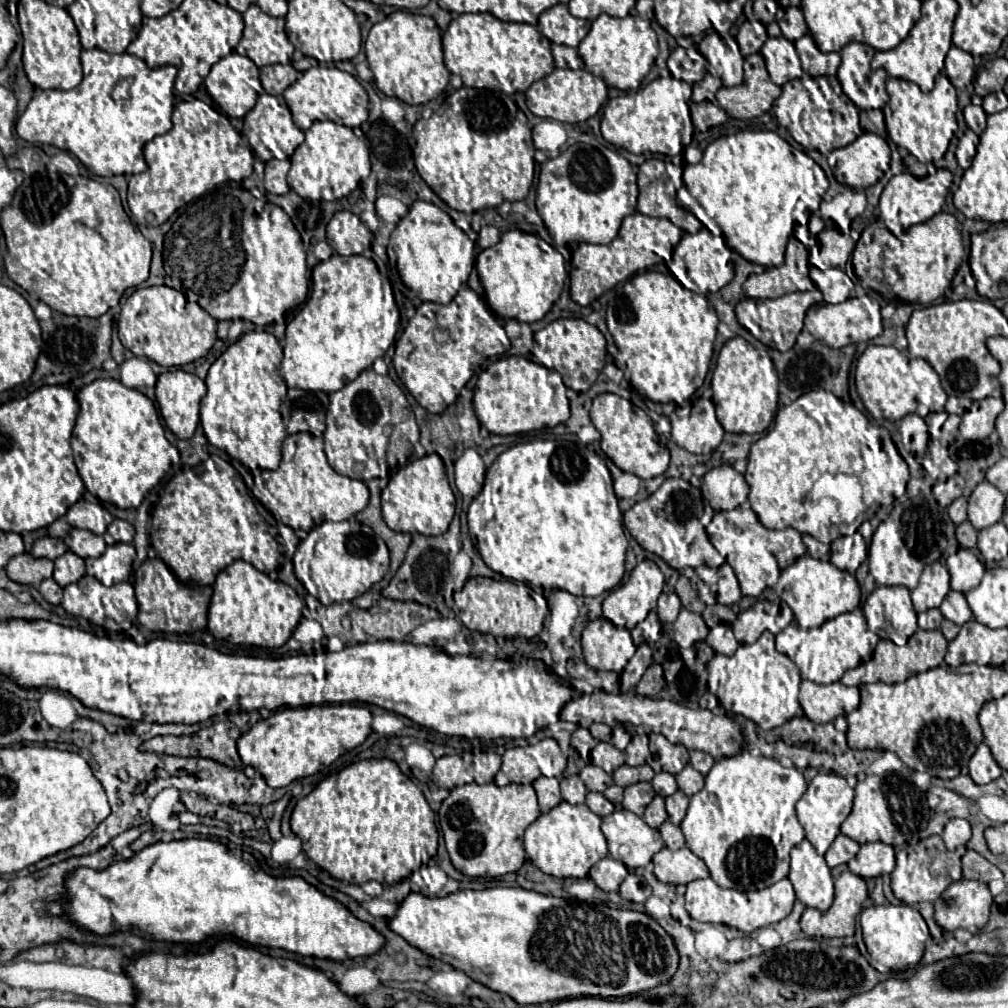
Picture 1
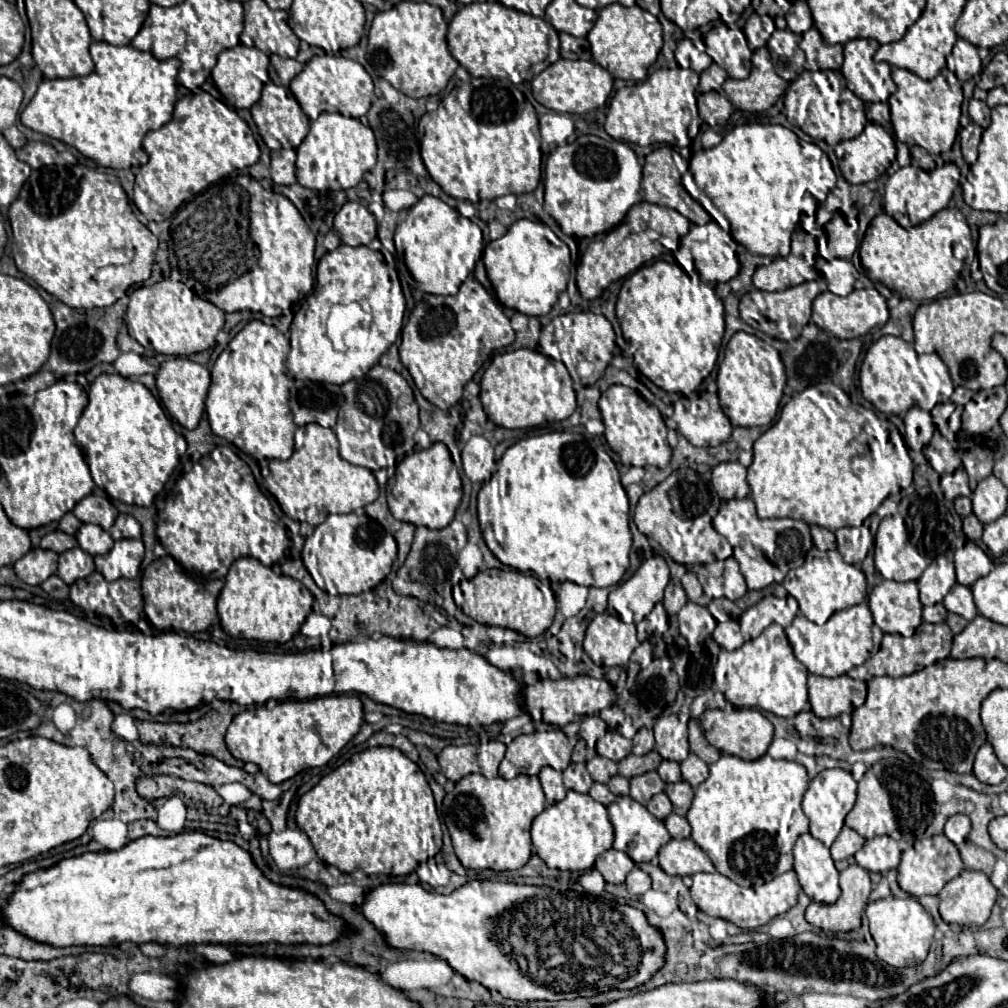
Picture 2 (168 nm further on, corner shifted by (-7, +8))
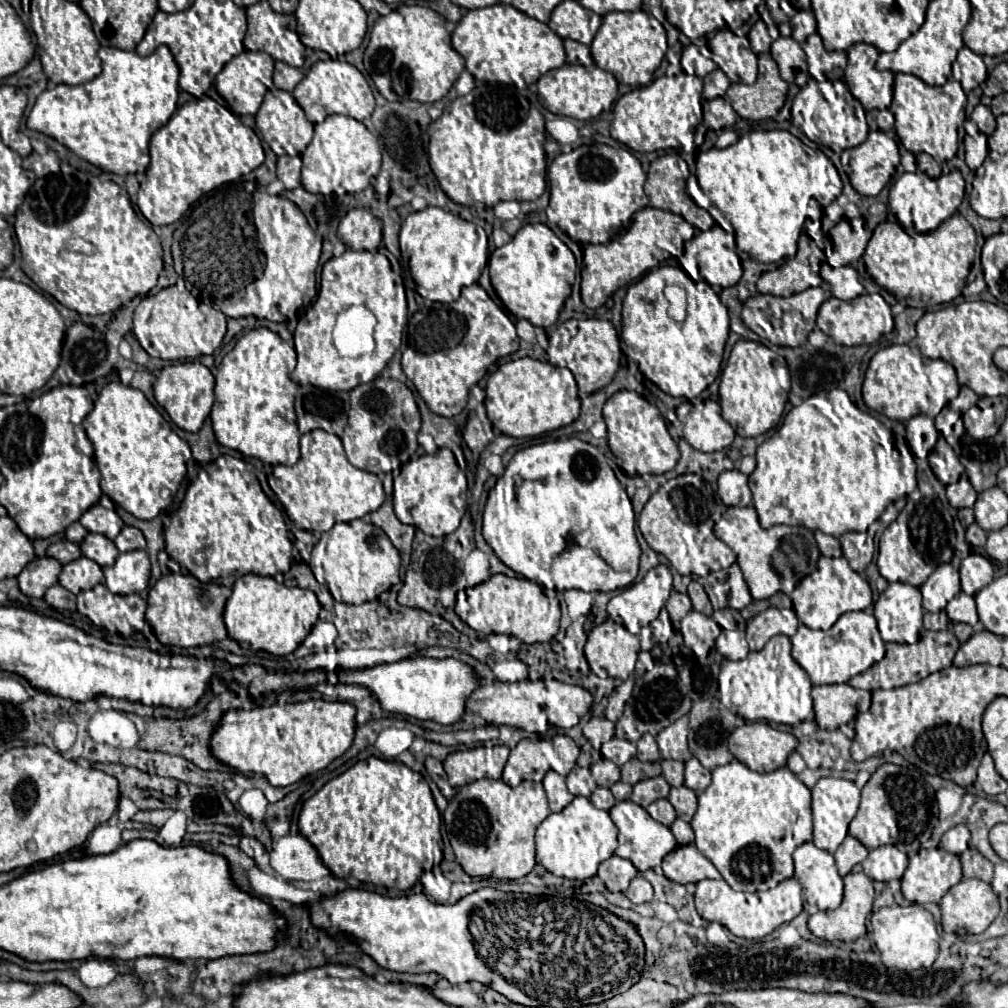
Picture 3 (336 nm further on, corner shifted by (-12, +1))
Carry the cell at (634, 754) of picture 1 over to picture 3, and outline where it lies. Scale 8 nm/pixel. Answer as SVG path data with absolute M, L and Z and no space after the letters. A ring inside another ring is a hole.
M643 734L641 740L637 742L637 758L641 762L657 762L657 760L661 760L657 742L655 742L655 738L651 734Z

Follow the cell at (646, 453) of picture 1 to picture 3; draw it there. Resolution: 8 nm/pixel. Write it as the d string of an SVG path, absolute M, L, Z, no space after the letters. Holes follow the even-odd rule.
M629 390L615 392L605 402L602 414L609 432L609 448L617 458L617 466L623 468L629 476L665 474L675 468L679 460L677 444L669 436L661 412L653 404L649 404L643 396Z

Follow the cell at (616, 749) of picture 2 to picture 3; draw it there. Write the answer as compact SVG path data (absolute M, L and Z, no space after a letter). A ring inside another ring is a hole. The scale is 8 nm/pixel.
M611 738L609 742L605 742L601 746L601 752L605 758L609 758L611 762L615 762L617 766L623 766L625 762L629 762L635 756L635 744L629 740L621 740L621 738Z

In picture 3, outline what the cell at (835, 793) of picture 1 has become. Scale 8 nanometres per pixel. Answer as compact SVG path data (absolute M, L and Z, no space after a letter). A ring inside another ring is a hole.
M821 778L811 792L813 792L813 844L833 854L847 836L849 822L857 814L861 790L855 786L855 782L845 778Z

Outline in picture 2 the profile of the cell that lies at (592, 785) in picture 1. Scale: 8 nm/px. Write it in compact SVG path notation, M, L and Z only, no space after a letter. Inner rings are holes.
M600 755L592 757L586 765L588 765L588 773L590 773L592 779L598 781L598 783L608 783L608 781L618 773L616 763L610 761L610 759L606 759L606 757L600 757Z

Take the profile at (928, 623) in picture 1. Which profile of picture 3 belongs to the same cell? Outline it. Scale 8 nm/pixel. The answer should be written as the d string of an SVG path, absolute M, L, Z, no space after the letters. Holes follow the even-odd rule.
M945 610L935 612L935 614L925 612L923 622L925 622L925 628L927 630L945 630L945 628L949 628L949 618L947 618L947 612Z

